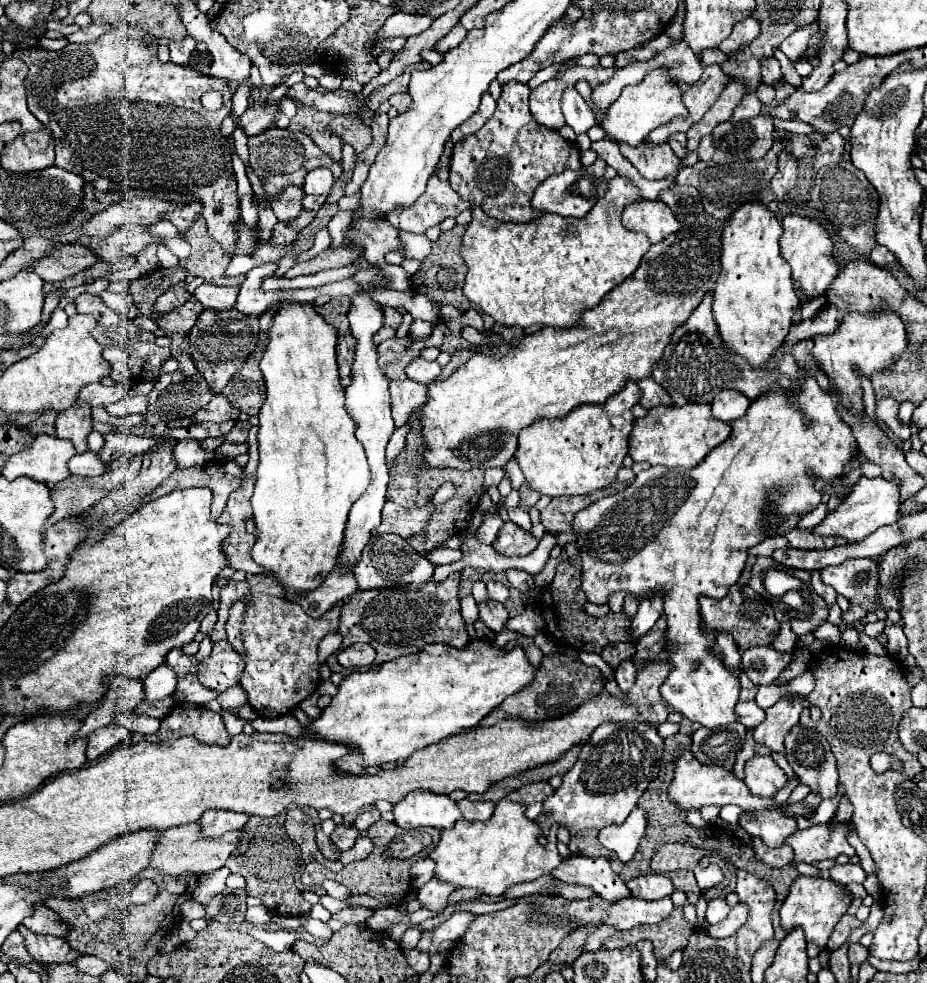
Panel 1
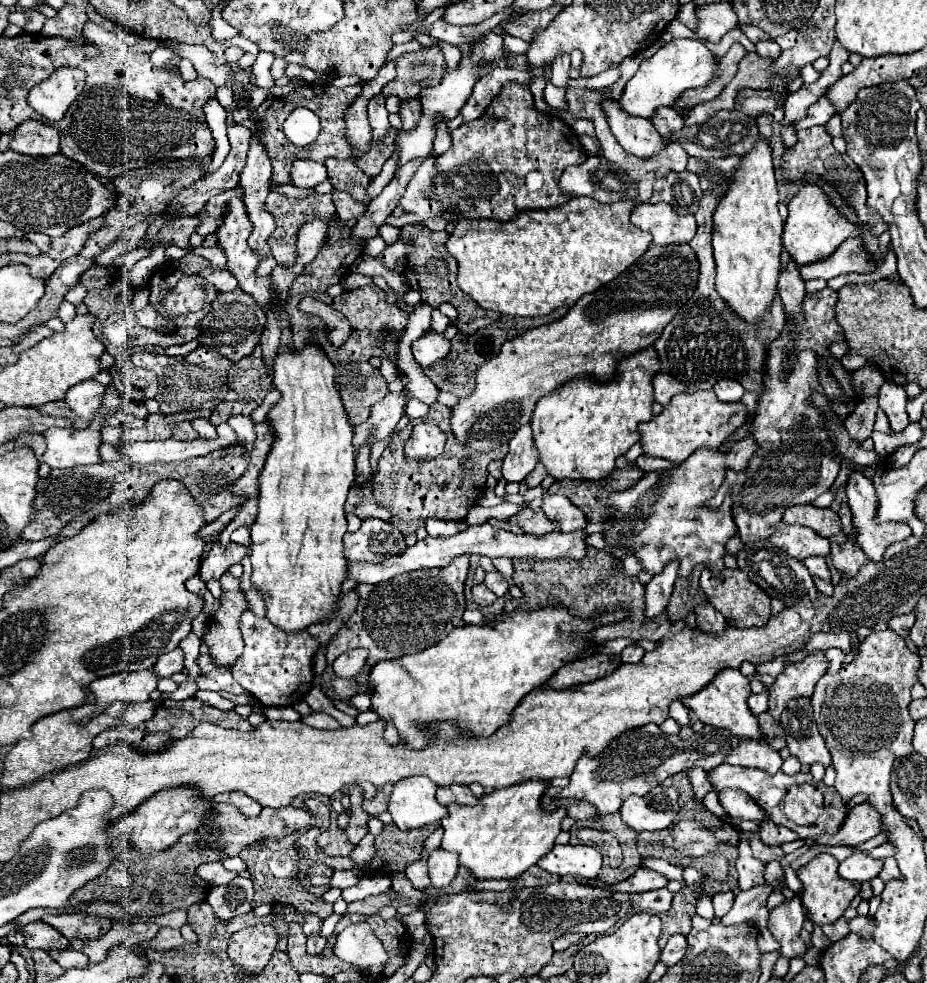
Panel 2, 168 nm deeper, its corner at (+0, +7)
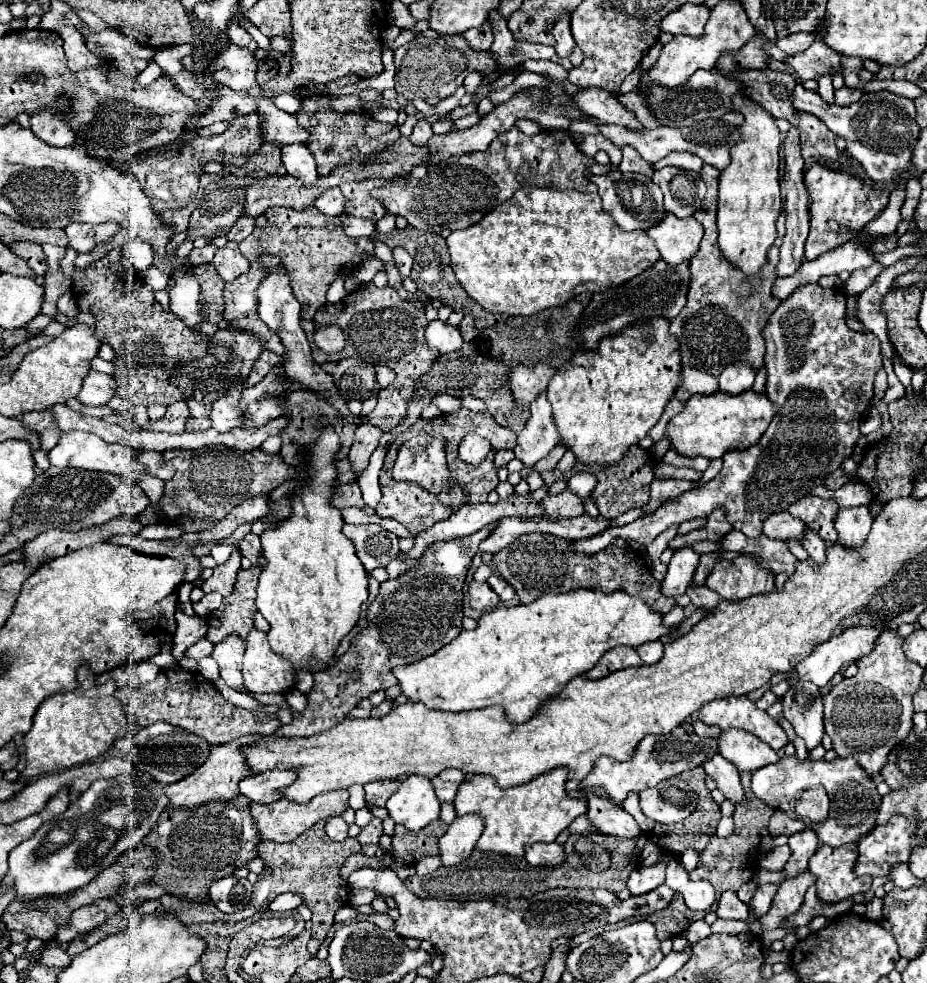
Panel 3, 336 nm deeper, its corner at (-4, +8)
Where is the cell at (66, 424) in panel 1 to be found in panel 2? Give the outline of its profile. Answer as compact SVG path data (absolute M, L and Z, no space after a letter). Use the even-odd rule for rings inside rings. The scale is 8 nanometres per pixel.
M83 380L77 386L67 390L65 402L71 406L71 410L85 420L93 420L95 410L101 406L103 402L103 394L105 394L105 386L99 384L97 380Z

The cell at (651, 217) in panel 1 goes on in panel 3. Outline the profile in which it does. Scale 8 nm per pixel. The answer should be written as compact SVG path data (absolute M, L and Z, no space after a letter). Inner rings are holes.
M665 213L665 217L657 225L647 229L647 235L653 237L661 257L667 263L675 265L695 255L703 237L703 227L693 217L679 219L671 213Z

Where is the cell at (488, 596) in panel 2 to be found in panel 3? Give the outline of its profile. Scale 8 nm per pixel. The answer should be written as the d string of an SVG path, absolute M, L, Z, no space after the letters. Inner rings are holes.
M471 581L469 593L471 593L471 607L473 609L485 611L485 609L493 609L499 605L499 595L495 595L495 591L491 591L491 587L487 583Z

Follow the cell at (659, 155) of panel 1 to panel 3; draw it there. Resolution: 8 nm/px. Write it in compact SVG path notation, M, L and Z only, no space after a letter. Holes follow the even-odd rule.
M587 87L583 91L579 91L577 95L573 95L575 103L579 103L579 107L599 119L605 125L621 125L625 129L631 131L643 131L643 123L635 117L635 113L631 113L625 105L621 105L617 101L617 97L609 91L597 89L597 87Z

